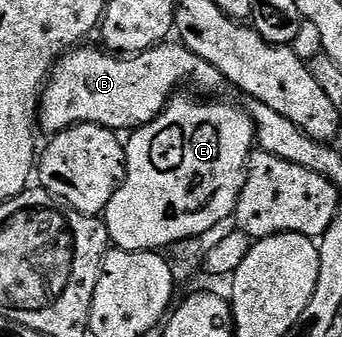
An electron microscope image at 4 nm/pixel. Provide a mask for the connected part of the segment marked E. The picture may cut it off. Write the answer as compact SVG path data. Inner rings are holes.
M175 96L170 99L170 103L165 106L161 114L157 114L147 126L138 127L137 130L129 135L129 138L125 143L126 178L122 181L122 187L118 189L116 196L112 196L112 200L106 205L104 211L106 231L110 234L111 243L117 249L158 252L163 248L169 248L173 242L179 242L188 236L200 236L200 232L208 232L208 228L213 228L215 224L220 224L220 220L233 218L238 197L246 183L246 165L250 163L250 156L256 149L254 121L250 119L249 113L243 107L241 110L240 107L233 106L230 102L193 102L190 98Z

